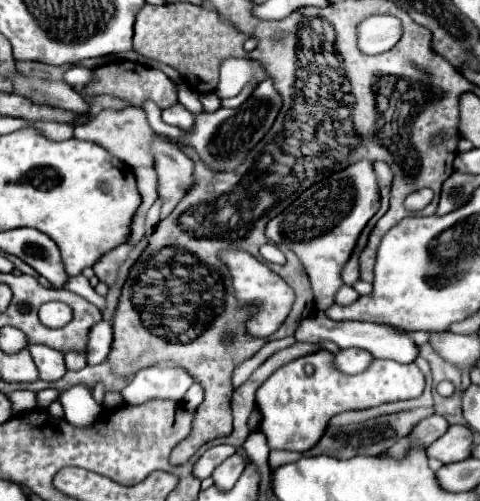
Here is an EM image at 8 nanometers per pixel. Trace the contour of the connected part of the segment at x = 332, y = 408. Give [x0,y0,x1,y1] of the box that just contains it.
[257,350,425,452]

